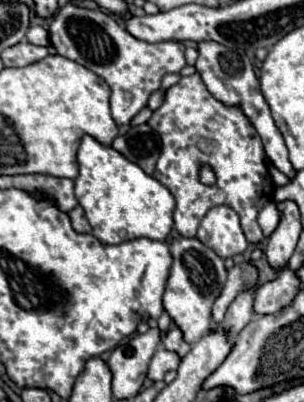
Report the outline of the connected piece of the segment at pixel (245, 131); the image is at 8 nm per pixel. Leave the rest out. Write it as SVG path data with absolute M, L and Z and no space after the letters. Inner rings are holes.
M198 74L180 78L178 84L174 84L164 98L164 104L152 114L152 118L148 120L148 124L160 134L162 140L162 154L158 158L156 164L156 172L154 178L164 184L170 194L176 198L176 210L174 210L174 228L182 234L182 236L196 236L198 224L204 218L204 214L220 204L230 206L242 222L242 230L248 242L258 244L264 234L256 222L258 212L272 200L274 194L274 184L272 178L268 174L266 162L264 162L264 148L262 142L254 130L254 126L248 122L248 118L242 114L242 110L238 108L226 108L222 106L204 86L202 78ZM200 164L210 164L214 174L216 174L216 184L206 186L198 180L198 168Z

